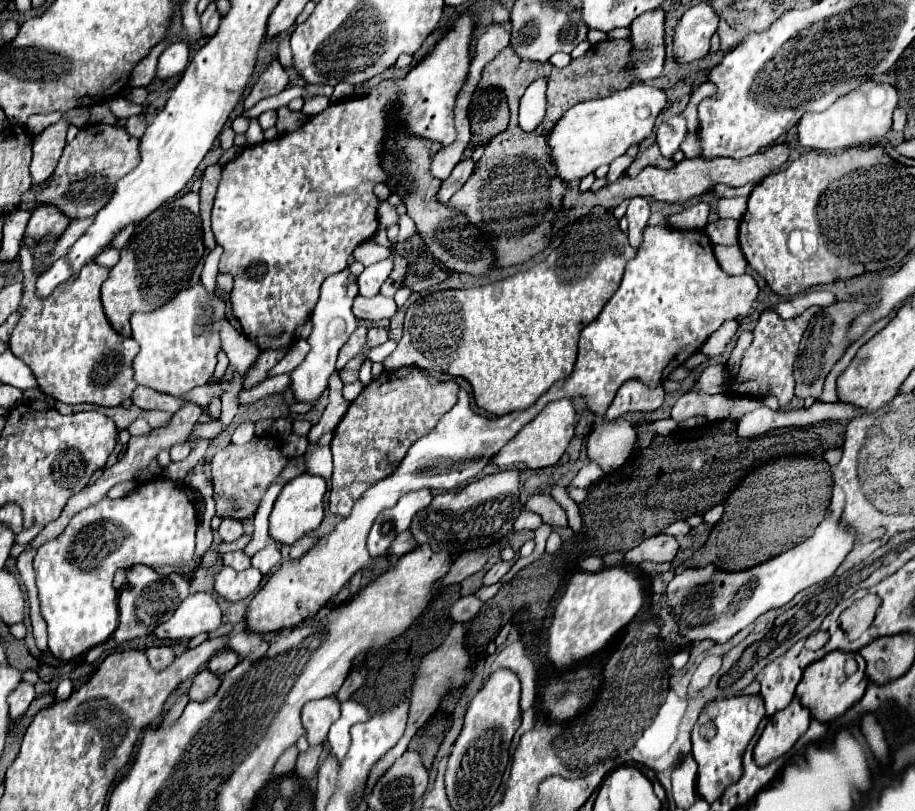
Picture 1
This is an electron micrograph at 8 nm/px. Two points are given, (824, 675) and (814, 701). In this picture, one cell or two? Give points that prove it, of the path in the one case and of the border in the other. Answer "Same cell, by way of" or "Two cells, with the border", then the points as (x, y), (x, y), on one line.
Same cell, by way of (815, 688)

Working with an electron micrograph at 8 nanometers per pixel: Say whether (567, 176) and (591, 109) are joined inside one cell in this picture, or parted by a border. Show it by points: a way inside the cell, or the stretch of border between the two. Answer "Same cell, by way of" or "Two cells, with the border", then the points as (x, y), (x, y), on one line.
Same cell, by way of (576, 155), (583, 120)

